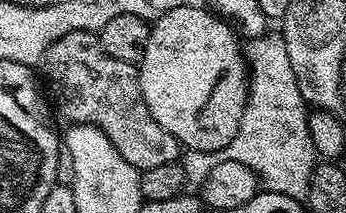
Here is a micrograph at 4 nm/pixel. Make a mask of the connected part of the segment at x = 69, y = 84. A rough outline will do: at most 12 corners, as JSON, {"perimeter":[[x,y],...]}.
{"perimeter":[[96,33],[56,39],[44,66],[62,116],[102,130],[137,171],[182,157],[138,67]]}

